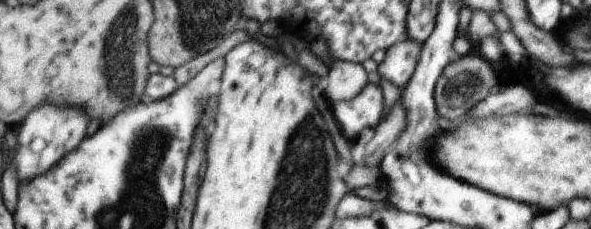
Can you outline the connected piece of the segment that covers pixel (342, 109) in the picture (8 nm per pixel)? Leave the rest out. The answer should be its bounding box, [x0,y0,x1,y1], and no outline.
[333,81,384,138]

